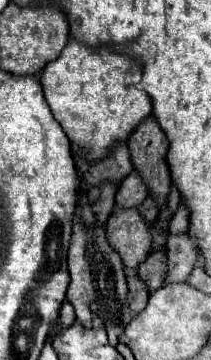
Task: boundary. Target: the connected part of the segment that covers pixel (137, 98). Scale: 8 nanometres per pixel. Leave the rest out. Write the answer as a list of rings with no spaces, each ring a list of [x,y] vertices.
[[[71,39],[63,53],[45,65],[39,83],[45,99],[71,141],[71,151],[87,161],[97,161],[111,151],[113,145],[127,141],[131,131],[151,115],[151,99],[137,87],[141,67],[119,53],[97,53]]]

